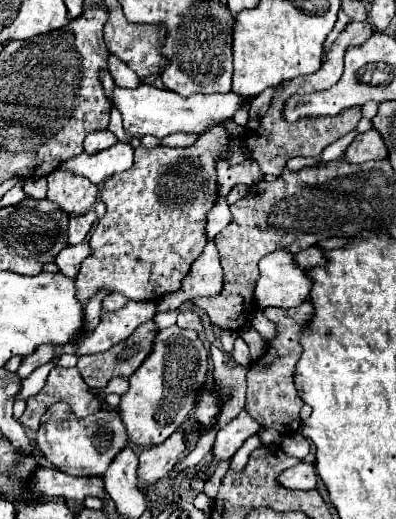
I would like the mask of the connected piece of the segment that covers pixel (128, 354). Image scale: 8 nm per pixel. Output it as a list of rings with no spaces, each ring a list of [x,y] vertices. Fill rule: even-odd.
[[[150,320],[134,330],[126,342],[120,342],[112,346],[106,352],[92,354],[92,356],[80,356],[76,368],[80,370],[80,376],[90,388],[104,388],[110,378],[132,376],[140,364],[148,358],[154,346],[158,326]]]

